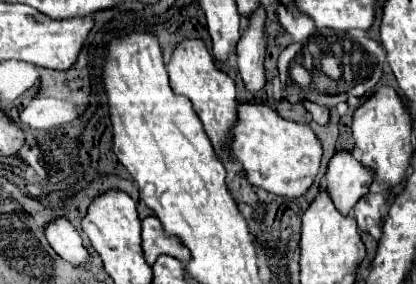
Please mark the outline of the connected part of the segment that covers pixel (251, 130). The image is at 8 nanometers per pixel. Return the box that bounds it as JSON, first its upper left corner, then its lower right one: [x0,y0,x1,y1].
[224,103,322,199]

